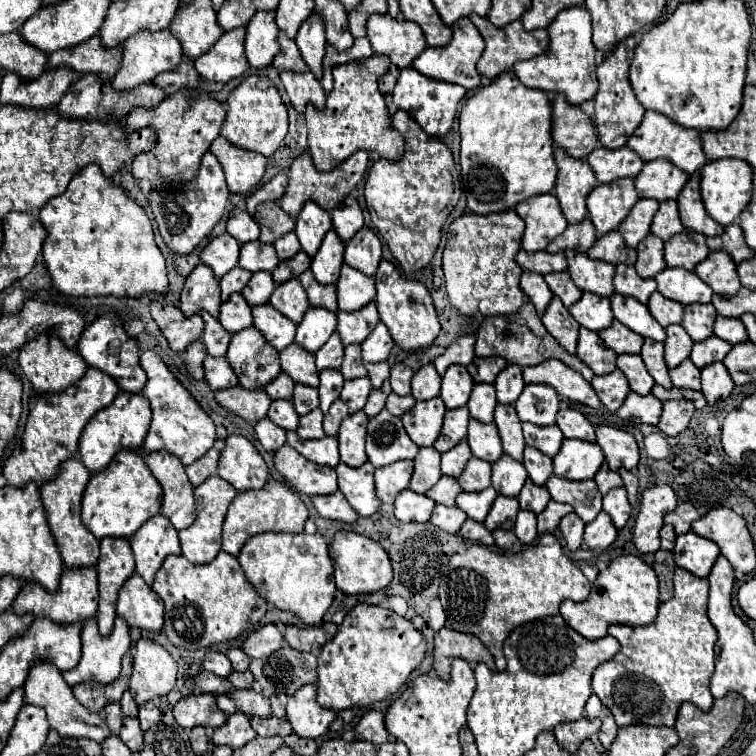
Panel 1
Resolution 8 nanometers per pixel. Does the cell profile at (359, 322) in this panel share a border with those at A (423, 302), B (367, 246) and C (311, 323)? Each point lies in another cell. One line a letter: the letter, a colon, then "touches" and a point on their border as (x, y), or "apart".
A: touches (377, 310)
B: apart
C: touches (337, 321)

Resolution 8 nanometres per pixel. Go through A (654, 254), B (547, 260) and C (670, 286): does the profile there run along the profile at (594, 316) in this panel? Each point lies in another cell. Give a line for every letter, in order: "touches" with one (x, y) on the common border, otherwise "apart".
A: apart
B: apart
C: apart

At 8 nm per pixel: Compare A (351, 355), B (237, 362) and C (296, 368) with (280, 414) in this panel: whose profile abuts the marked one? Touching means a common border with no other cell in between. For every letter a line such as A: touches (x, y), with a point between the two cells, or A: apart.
A: apart
B: apart
C: apart

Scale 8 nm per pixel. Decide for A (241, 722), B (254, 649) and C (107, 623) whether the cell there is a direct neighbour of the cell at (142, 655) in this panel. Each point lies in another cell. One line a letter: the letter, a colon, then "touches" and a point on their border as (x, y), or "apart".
A: apart
B: apart
C: apart

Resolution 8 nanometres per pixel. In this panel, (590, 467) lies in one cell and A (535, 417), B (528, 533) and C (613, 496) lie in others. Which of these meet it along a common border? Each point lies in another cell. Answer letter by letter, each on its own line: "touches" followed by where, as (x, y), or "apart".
A: apart
B: apart
C: apart

